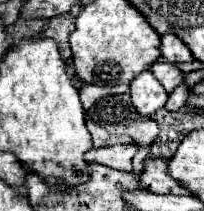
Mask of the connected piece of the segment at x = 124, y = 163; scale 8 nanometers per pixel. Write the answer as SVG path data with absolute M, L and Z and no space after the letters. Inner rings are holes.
M120 144L120 146L110 146L110 148L92 148L84 154L86 162L96 162L104 164L122 172L132 172L132 156L136 154L138 146L136 144Z

